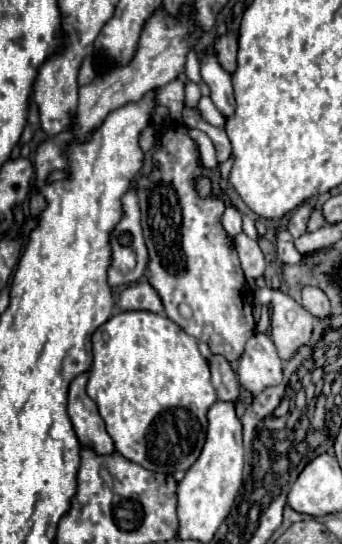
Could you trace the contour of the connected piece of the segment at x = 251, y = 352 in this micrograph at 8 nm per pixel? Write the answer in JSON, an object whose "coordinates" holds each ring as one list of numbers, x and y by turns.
{"coordinates":[[256,333,246,343,246,351,238,365,240,385,252,395,262,393,266,387,282,381,282,359,274,351,274,343,268,335]]}

